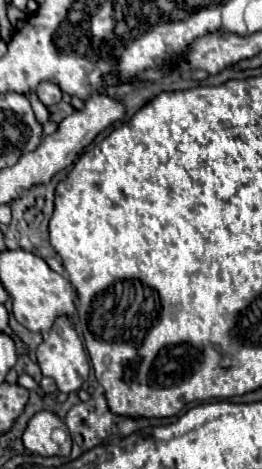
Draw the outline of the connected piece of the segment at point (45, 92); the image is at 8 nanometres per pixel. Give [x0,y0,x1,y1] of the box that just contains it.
[36,81,62,107]

